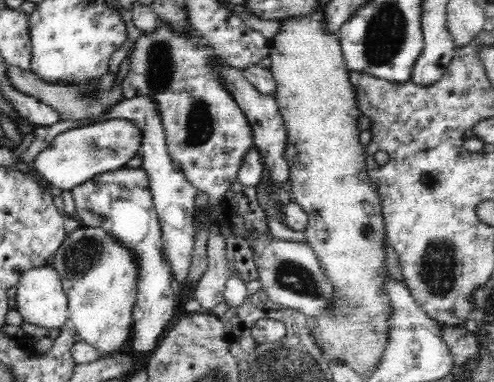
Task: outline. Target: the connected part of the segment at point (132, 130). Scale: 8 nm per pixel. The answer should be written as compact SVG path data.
M111 119L60 133L47 148L37 154L35 169L41 178L62 191L83 184L96 175L119 170L140 155L143 133L132 121Z

